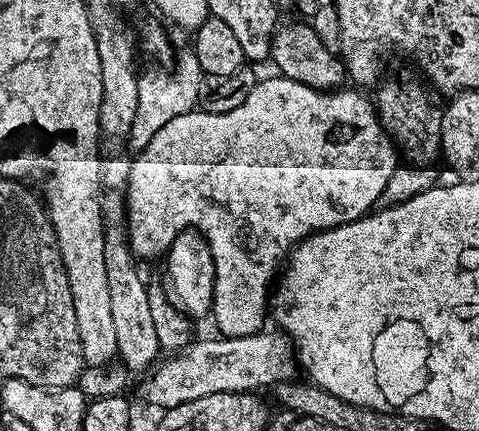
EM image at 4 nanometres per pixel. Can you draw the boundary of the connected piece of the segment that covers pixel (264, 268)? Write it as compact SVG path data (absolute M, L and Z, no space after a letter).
M281 75L263 76L258 84L252 87L252 95L236 111L227 113L203 113L191 111L184 115L176 115L172 123L164 123L156 135L152 135L152 145L137 150L130 163L130 174L126 180L124 196L126 198L126 236L131 253L135 258L161 258L169 249L170 244L185 229L196 229L210 244L214 260L214 307L212 321L218 324L217 331L222 337L240 337L258 333L264 329L266 317L268 321L268 306L272 301L272 286L289 258L294 246L299 245L305 237L311 237L325 229L331 229L348 221L359 221L367 216L377 206L380 191L384 191L388 179L392 179L392 171L400 164L400 153L394 140L387 135L382 122L378 120L375 106L365 97L365 92L357 88L339 87L333 91L313 89L304 83L296 83L296 79L288 79Z

